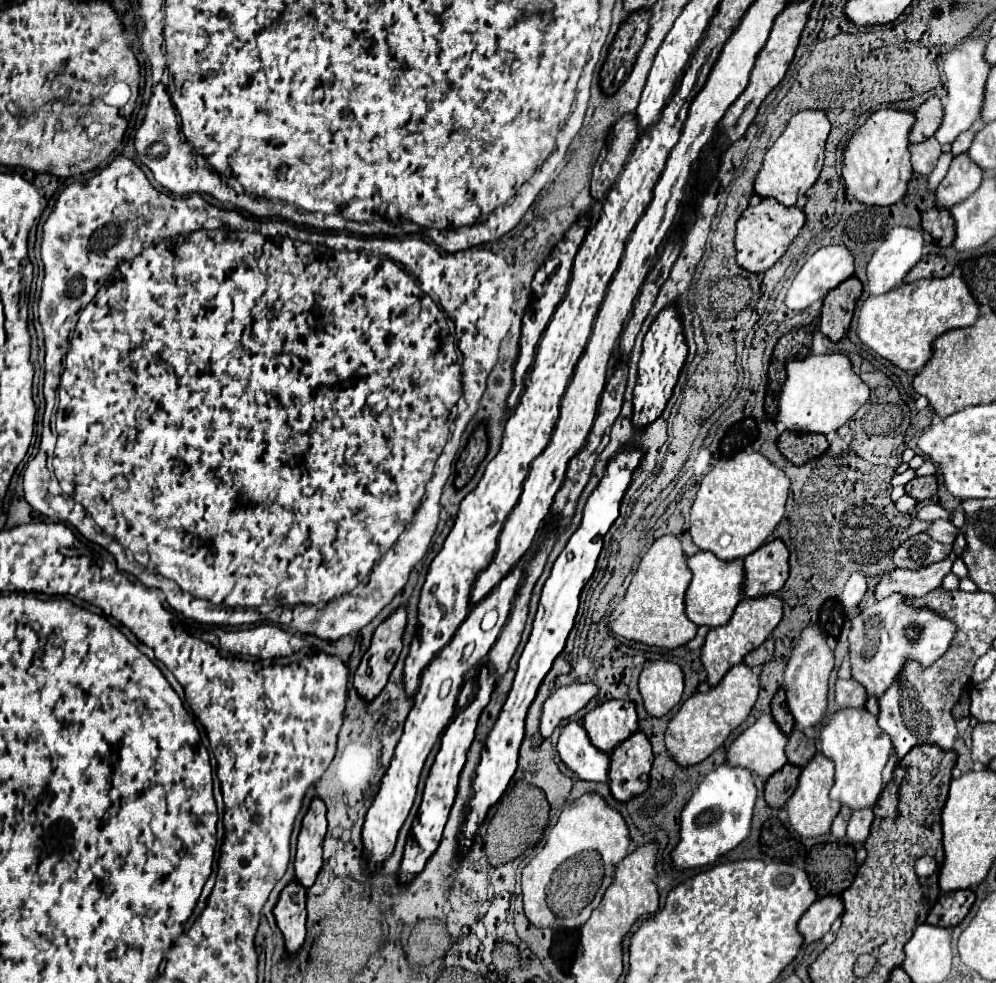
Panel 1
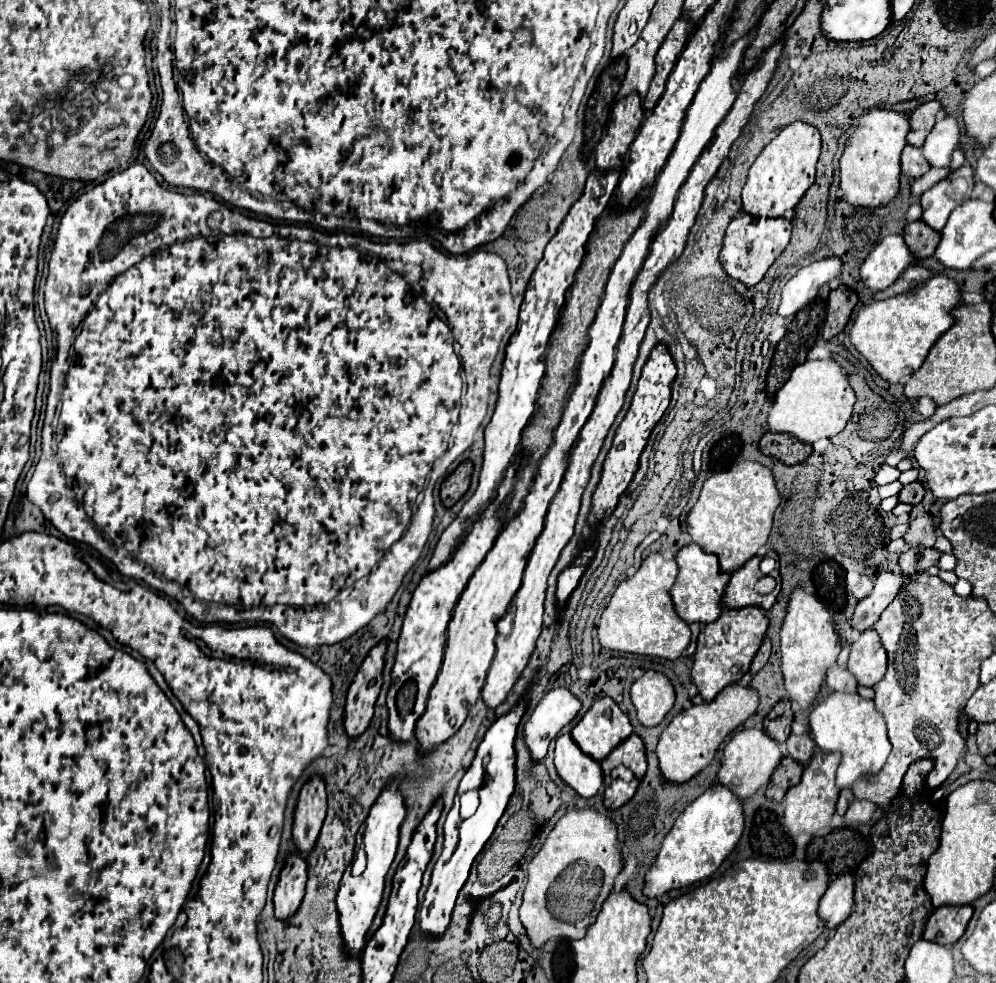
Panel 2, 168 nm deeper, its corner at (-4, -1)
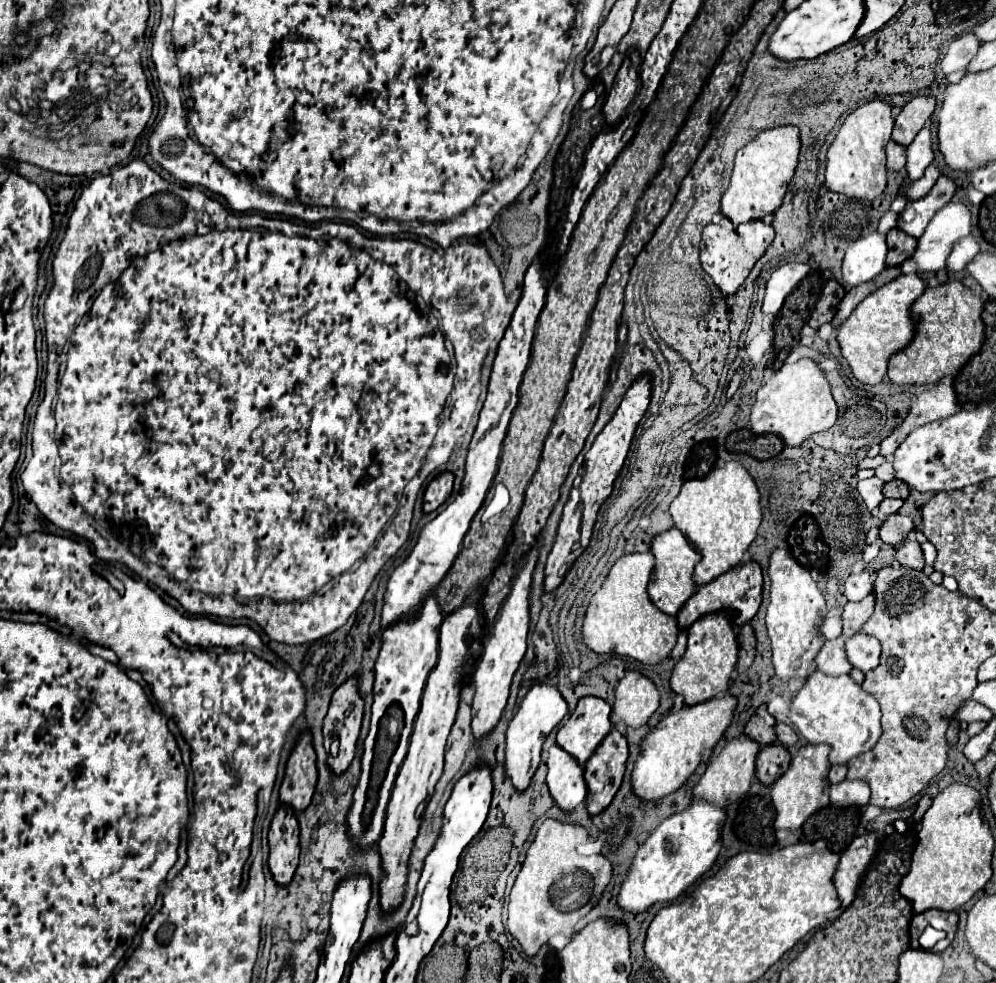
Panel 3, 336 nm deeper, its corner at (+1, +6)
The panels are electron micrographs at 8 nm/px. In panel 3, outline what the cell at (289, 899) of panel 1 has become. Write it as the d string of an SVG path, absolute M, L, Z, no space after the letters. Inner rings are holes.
M279 805L269 827L269 869L277 883L287 885L299 861L297 817L291 807Z

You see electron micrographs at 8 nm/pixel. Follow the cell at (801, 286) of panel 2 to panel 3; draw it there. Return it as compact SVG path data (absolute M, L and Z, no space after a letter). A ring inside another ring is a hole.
M787 263L779 269L775 269L765 285L765 297L763 297L763 313L777 313L783 307L785 297L797 287L797 283L809 273L809 265L805 263Z

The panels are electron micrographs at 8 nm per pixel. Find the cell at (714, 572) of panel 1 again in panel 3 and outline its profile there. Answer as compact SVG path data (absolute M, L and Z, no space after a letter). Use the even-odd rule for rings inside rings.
M671 527L659 535L655 535L651 539L651 553L655 555L655 567L653 567L653 579L647 585L647 593L649 599L653 601L653 605L657 605L663 613L667 615L675 615L677 609L681 609L681 605L691 597L691 593L695 591L695 583L693 583L693 567L695 563L701 559L699 553L689 545L689 541L685 539L685 535Z

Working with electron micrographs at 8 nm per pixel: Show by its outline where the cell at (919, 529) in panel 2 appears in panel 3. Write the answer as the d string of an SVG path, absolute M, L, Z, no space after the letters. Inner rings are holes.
M899 513L889 515L881 527L879 527L879 539L887 545L897 545L901 543L901 539L905 539L909 533L913 533L913 521L911 517L903 517Z

